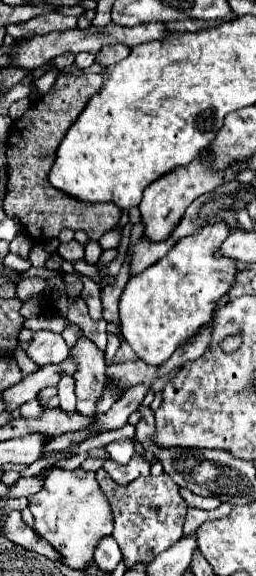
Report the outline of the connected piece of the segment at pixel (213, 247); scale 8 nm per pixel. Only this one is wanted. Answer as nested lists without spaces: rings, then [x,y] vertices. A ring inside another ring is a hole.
[[[224,221],[208,223],[194,235],[182,237],[160,261],[150,265],[150,269],[142,271],[140,275],[132,275],[122,297],[120,297],[120,329],[124,335],[124,341],[134,349],[134,353],[148,365],[160,365],[160,361],[166,361],[180,345],[192,341],[202,327],[210,325],[214,309],[218,307],[218,301],[230,293],[236,285],[236,261],[230,257],[216,257],[214,253],[220,249],[220,245],[230,235],[230,225]]]

